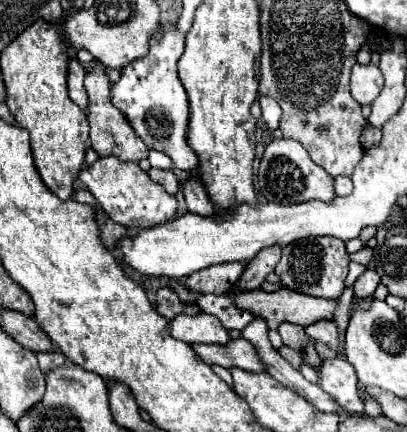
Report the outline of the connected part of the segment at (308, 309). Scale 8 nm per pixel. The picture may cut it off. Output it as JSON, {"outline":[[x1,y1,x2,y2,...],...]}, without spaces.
{"outline":[[261,288,249,290,249,292,237,292,233,300,235,300,235,306,239,306,243,310,251,310,255,318,263,318,269,328,277,328,281,322,293,322,299,326,309,326,309,324,315,324,317,320,323,320,323,318,331,320,333,312,337,308,337,300,323,300,323,298,293,292,289,288,283,288,279,292,265,292]]}

